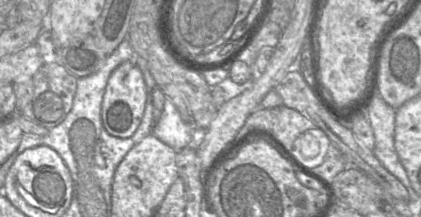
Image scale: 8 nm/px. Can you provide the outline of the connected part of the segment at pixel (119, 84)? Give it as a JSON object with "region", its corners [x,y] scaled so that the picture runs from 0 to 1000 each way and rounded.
{"region":[[[318,258],[283,295],[259,350],[240,484],[240,544],[249,594],[266,622],[302,636],[325,599],[356,419],[335,318],[318,286]]]}

